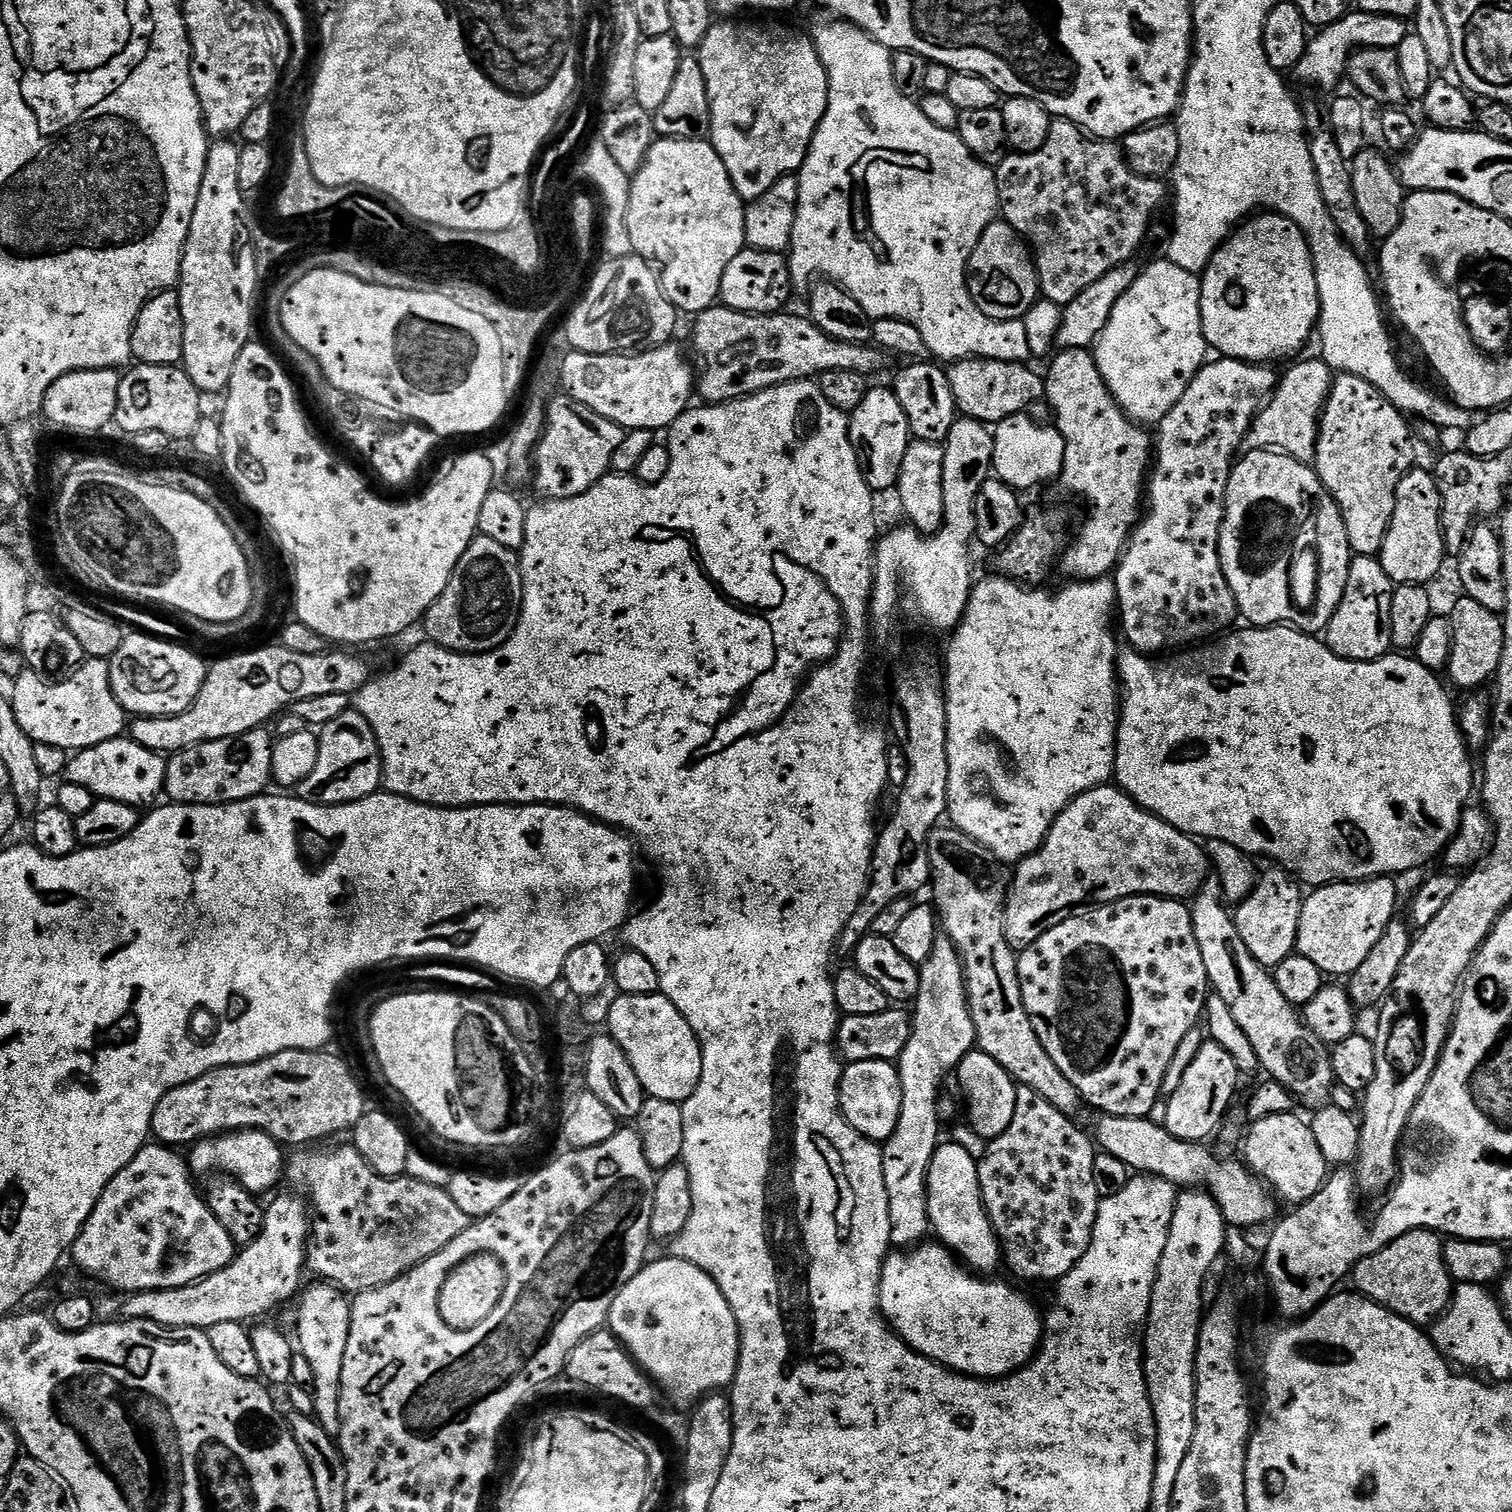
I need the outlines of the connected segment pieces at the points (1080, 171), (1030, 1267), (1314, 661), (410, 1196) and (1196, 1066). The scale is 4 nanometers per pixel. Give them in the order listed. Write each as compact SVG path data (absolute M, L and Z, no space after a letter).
M1059 118L1053 119L1052 129L1042 147L1033 152L1012 152L1005 156L1001 164L995 165L994 171L998 186L998 198L1000 199L1000 216L1007 224L1014 226L1018 235L1028 241L1034 253L1036 272L1040 276L1040 296L1057 306L1074 302L1074 298L1078 298L1078 294L1082 294L1082 290L1094 286L1094 282L1098 282L1106 274L1110 274L1110 270L1135 261L1137 259L1135 257L1136 251L1143 246L1144 239L1147 238L1148 231L1152 228L1152 219L1163 210L1164 203L1167 200L1169 203L1170 200L1169 185L1163 179L1155 176L1143 176L1136 172L1128 164L1123 147L1117 141L1097 140L1096 137L1088 135L1083 128L1078 127L1074 122Z
M1017 1087L1014 1116L1004 1133L987 1141L987 1152L978 1161L978 1182L988 1221L1000 1240L1003 1259L1016 1276L1024 1280L1058 1282L1078 1262L1090 1246L1094 1222L1102 1197L1094 1187L1094 1158L1098 1151L1093 1137L1076 1125L1073 1117L1050 1106L1042 1094Z
M1244 626L1241 632L1232 630L1223 638L1215 642L1205 643L1203 646L1193 647L1183 654L1176 654L1172 664L1163 664L1163 659L1149 658L1145 653L1135 650L1121 651L1118 656L1118 684L1122 689L1122 699L1120 702L1120 725L1116 728L1116 770L1114 780L1119 787L1123 788L1140 807L1146 811L1165 820L1170 826L1174 826L1180 832L1187 832L1193 838L1201 838L1205 841L1221 840L1230 842L1230 846L1238 846L1238 850L1247 852L1249 857L1269 856L1285 872L1291 872L1293 876L1299 878L1308 886L1323 886L1335 884L1337 882L1351 882L1353 880L1370 880L1373 876L1395 877L1396 872L1412 872L1415 868L1423 866L1427 860L1432 860L1441 855L1448 847L1448 841L1456 834L1456 827L1460 825L1460 815L1464 809L1469 807L1472 796L1472 760L1470 749L1465 741L1464 734L1460 730L1457 709L1452 709L1452 700L1448 697L1448 692L1444 689L1441 677L1437 673L1431 672L1426 666L1422 666L1411 655L1389 654L1381 656L1379 660L1347 660L1338 654L1334 654L1327 643L1315 640L1312 636L1307 636L1304 632L1292 628L1296 626L1273 626L1271 628L1258 628L1255 626Z
M348 1142L341 1148L324 1147L328 1146L308 1146L293 1151L296 1153L289 1155L286 1160L286 1180L296 1187L293 1189L306 1194L310 1201L306 1264L311 1275L312 1272L316 1275L313 1277L334 1284L348 1294L381 1288L426 1258L438 1254L442 1246L454 1242L454 1238L458 1238L458 1234L468 1228L470 1217L456 1205L454 1198L450 1198L447 1188L430 1186L430 1182L415 1180L407 1174L378 1174L370 1162L366 1162L366 1158L362 1158L362 1154L358 1154L355 1146Z
M1206 1042L1194 1054L1194 1062L1186 1066L1186 1070L1175 1081L1176 1089L1167 1097L1168 1107L1164 1128L1174 1138L1193 1142L1208 1142L1212 1135L1221 1131L1225 1123L1224 1115L1236 1096L1236 1087L1242 1080L1238 1066L1234 1066L1234 1058L1222 1050L1222 1046Z

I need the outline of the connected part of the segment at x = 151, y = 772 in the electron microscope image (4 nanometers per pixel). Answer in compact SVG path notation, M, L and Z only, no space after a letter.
M119 736L110 742L102 742L98 746L90 746L82 748L75 753L68 761L66 769L66 780L69 784L77 784L78 786L86 786L96 797L102 800L113 800L114 802L126 802L137 806L151 805L157 795L158 797L164 791L164 779L166 778L166 770L168 769L168 761L161 753L154 750L146 750L146 746L142 746L138 742L134 742L130 738Z

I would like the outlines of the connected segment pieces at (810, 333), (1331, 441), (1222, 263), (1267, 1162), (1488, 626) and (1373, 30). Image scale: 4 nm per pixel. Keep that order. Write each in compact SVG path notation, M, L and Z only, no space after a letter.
M713 306L706 311L699 313L695 317L696 325L692 328L692 352L696 355L696 364L694 360L695 387L698 389L698 396L701 401L708 404L726 404L729 400L741 400L744 396L750 396L754 392L761 392L767 388L776 388L780 384L785 384L791 380L806 380L815 377L822 372L860 372L863 376L871 377L872 372L876 372L880 368L881 349L873 346L871 343L851 344L850 342L842 342L830 338L822 330L818 330L818 326L812 323L811 319L800 316L784 316L788 314L773 314L771 316L754 316L750 312L736 312L733 308L725 308L723 306Z
M1347 374L1337 375L1335 379L1333 379L1328 401L1324 403L1324 412L1320 415L1320 437L1316 443L1314 471L1320 483L1323 484L1324 489L1338 502L1340 513L1346 522L1346 534L1350 538L1350 546L1352 547L1353 553L1357 556L1379 557L1380 551L1382 550L1382 542L1386 542L1386 530L1390 530L1390 518L1394 518L1394 498L1398 494L1398 482L1417 463L1416 444L1412 441L1412 434L1414 438L1414 432L1413 429L1412 432L1408 429L1408 423L1410 423L1409 417L1399 412L1377 388L1370 386L1370 382Z
M1256 214L1245 219L1221 244L1202 273L1201 322L1209 349L1216 351L1217 348L1221 357L1245 360L1248 364L1268 364L1287 356L1299 357L1304 343L1311 336L1313 339L1320 323L1316 271L1312 265L1312 251L1302 230L1285 216L1275 214Z
M1287 1112L1258 1118L1247 1126L1249 1128L1242 1136L1242 1160L1248 1169L1263 1180L1283 1203L1285 1200L1288 1206L1304 1204L1314 1198L1314 1194L1318 1194L1320 1187L1328 1181L1330 1166L1326 1158L1322 1158L1322 1149L1314 1139L1311 1123L1296 1112Z
M1461 595L1459 599L1460 601L1453 606L1452 612L1450 611L1452 629L1454 630L1454 646L1446 672L1447 675L1452 675L1453 682L1460 688L1480 688L1487 680L1489 683L1500 668L1502 646L1504 645L1504 621L1497 613L1486 610L1486 606L1474 602L1474 598Z
M1352 10L1338 22L1323 25L1317 32L1320 33L1317 36L1315 33L1309 39L1306 54L1302 54L1302 62L1298 62L1298 66L1294 69L1294 76L1312 88L1332 88L1340 79L1342 81L1345 79L1348 59L1353 52L1361 48L1396 49L1402 42L1402 38L1409 36L1410 28L1405 21L1396 16Z

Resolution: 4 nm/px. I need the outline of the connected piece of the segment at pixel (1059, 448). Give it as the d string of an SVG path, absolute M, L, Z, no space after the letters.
M1029 413L1012 415L995 425L993 436L995 477L1018 492L1053 480L1057 481L1065 464L1065 439L1055 425L1044 426L1032 420Z

